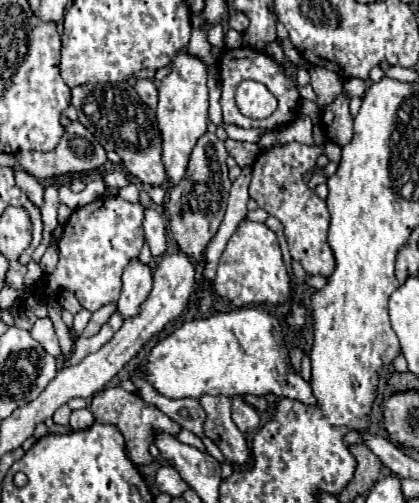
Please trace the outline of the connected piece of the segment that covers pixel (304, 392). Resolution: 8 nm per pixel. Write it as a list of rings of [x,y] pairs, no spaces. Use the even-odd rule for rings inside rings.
[[[246,306],[246,308],[234,308],[230,312],[218,312],[210,318],[184,322],[170,336],[160,340],[150,350],[140,374],[158,394],[166,398],[176,398],[176,400],[178,398],[198,398],[204,394],[210,394],[210,396],[222,394],[222,396],[232,398],[236,394],[264,396],[272,392],[278,398],[292,398],[292,400],[300,400],[306,406],[312,406],[316,404],[316,398],[312,394],[310,384],[304,382],[302,376],[294,372],[294,368],[288,368],[286,356],[280,350],[282,336],[284,334],[282,334],[280,320],[262,308]]]

